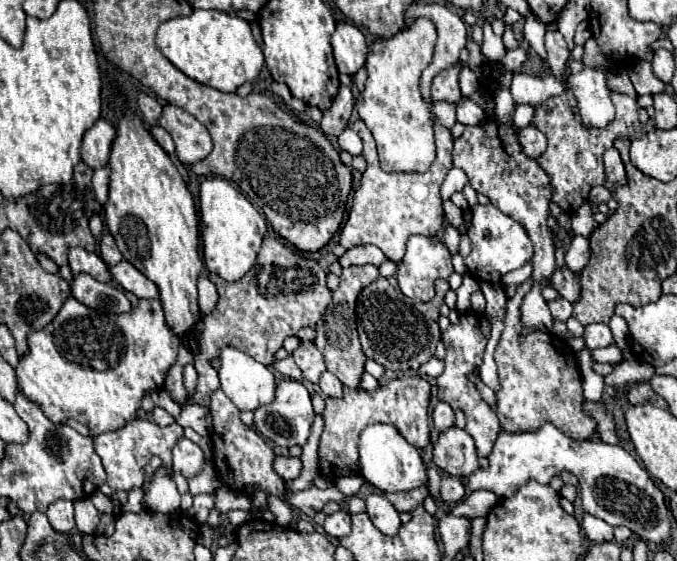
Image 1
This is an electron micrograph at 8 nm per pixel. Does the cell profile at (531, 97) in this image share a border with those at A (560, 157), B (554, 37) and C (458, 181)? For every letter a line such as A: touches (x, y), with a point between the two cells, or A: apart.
A: touches (552, 96)
B: touches (563, 70)
C: apart

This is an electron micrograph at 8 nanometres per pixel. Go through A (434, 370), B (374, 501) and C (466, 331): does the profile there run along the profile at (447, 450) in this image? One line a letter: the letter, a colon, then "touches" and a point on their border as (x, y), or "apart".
A: apart
B: apart
C: touches (473, 441)

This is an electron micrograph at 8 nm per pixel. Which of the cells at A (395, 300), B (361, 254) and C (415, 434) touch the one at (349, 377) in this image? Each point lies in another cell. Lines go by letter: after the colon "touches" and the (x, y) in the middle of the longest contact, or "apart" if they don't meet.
A: touches (355, 319)
B: touches (361, 265)
C: touches (351, 387)

